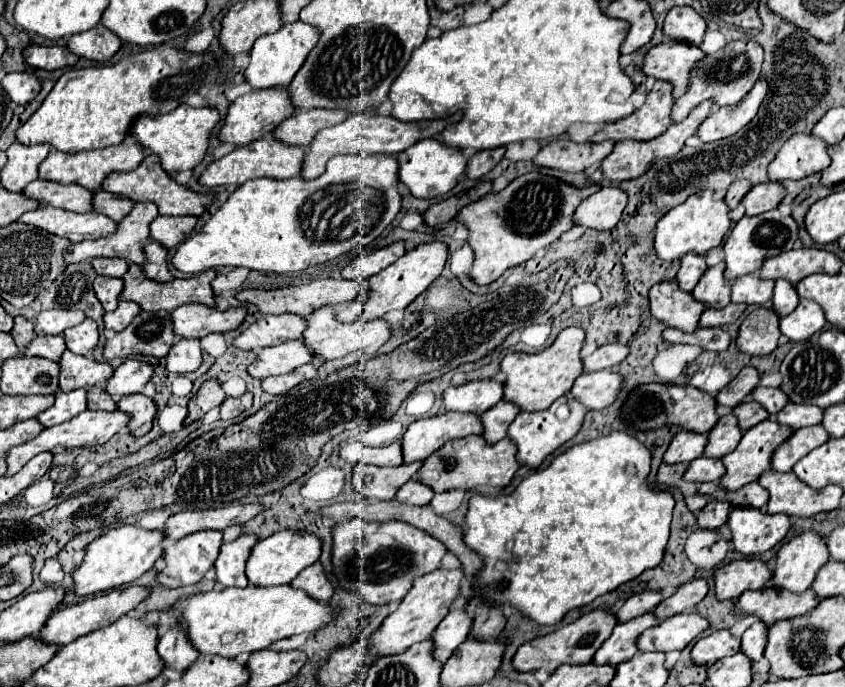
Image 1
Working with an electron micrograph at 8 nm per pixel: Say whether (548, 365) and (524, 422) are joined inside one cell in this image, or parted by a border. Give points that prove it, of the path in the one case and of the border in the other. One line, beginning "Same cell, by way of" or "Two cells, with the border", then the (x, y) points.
Two cells, with the border (520, 411), (535, 412), (548, 409), (560, 396), (565, 395), (565, 393), (570, 393)

